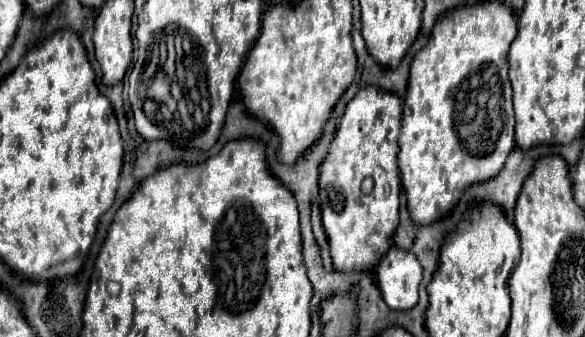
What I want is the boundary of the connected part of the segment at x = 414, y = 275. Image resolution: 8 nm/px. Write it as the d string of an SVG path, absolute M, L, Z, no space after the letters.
M392 246L376 266L376 278L382 298L392 310L410 310L416 306L422 264L410 252Z

